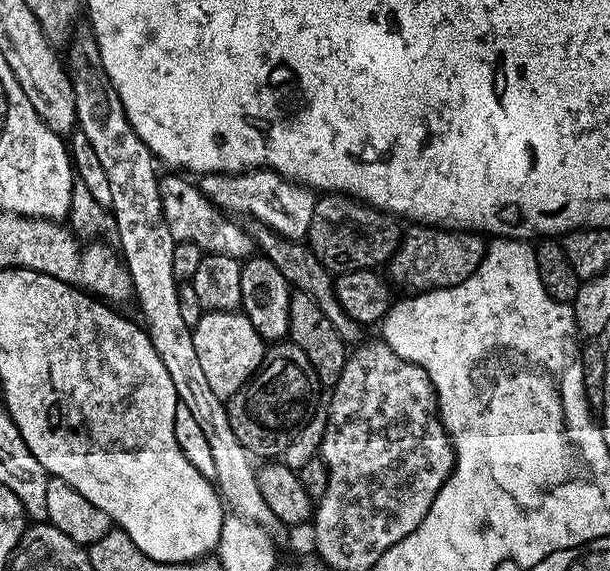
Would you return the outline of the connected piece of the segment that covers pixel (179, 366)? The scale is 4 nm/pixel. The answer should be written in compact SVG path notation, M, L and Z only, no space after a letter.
M79 23L73 31L74 35L65 49L65 61L73 87L77 129L85 135L85 139L89 139L97 160L101 167L105 167L105 176L109 178L113 195L109 209L116 219L114 232L119 235L118 248L131 276L133 297L139 300L146 331L157 355L161 355L161 363L165 363L165 371L169 371L169 379L173 379L173 387L177 387L179 404L189 407L193 419L197 419L201 431L205 431L205 439L209 439L209 451L213 451L215 468L213 481L219 496L230 508L231 505L235 508L232 510L236 514L258 521L264 527L274 526L275 512L269 503L265 503L265 499L261 499L261 487L257 487L255 478L257 469L254 464L251 466L252 454L241 447L237 435L233 435L224 398L213 395L201 362L197 360L197 350L193 347L192 326L187 325L181 316L180 282L175 281L173 275L173 251L177 242L170 234L162 211L159 194L161 173L155 170L157 159L129 123L121 99L101 63L99 44L95 42L90 26Z

